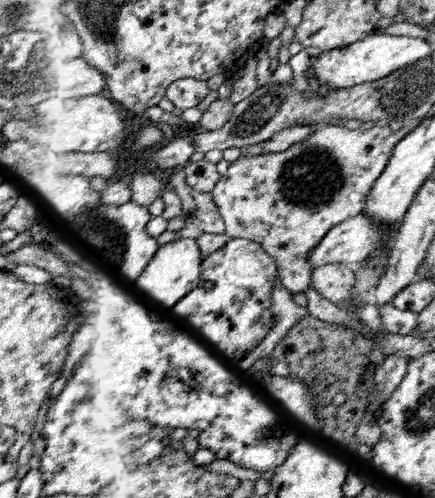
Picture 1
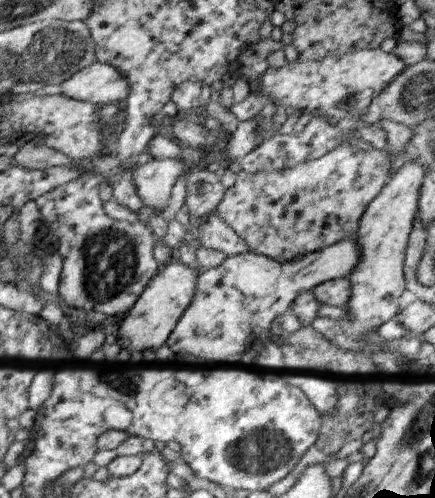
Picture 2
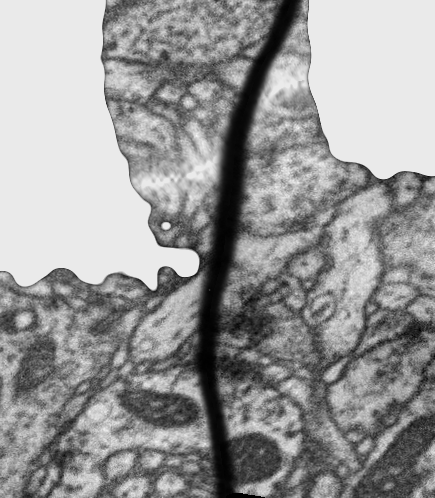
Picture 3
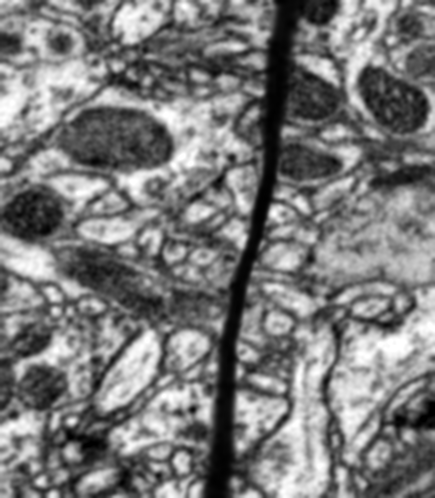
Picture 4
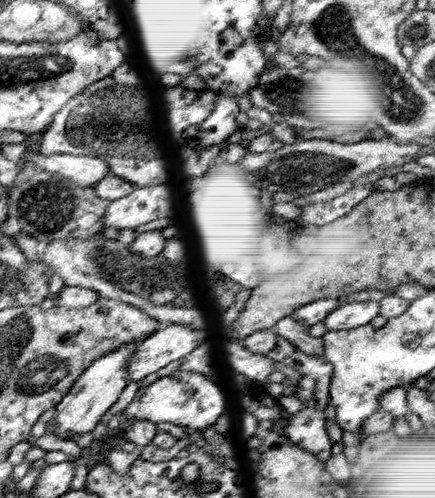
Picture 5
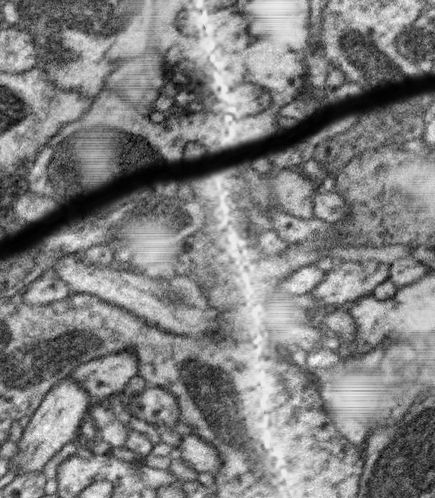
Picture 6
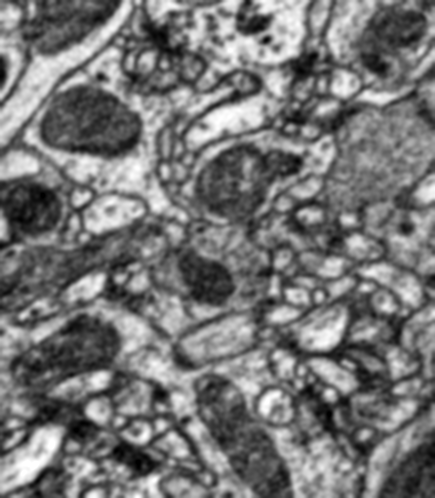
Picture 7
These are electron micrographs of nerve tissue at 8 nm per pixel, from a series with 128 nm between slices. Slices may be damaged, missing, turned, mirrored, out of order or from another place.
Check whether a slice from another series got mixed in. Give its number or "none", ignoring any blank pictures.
none

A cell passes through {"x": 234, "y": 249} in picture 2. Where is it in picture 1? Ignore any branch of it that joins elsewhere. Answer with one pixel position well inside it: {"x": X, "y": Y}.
{"x": 200, "y": 214}

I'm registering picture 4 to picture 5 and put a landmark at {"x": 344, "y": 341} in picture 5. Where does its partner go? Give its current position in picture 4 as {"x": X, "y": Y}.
{"x": 350, "y": 332}

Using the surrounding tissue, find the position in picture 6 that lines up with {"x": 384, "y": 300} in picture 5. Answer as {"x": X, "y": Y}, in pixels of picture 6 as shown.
{"x": 392, "y": 266}

